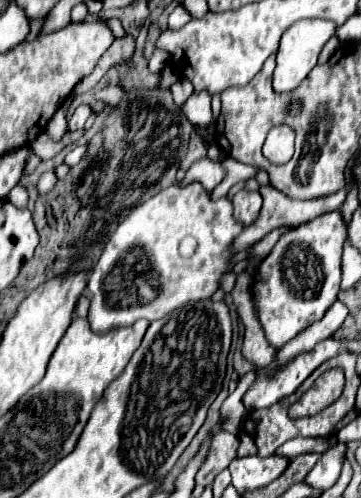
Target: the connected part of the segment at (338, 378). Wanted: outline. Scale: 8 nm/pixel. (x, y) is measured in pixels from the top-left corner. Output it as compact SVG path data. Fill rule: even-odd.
M332 368L323 373L315 384L289 408L291 418L313 416L331 406L343 392L345 376L341 368Z

